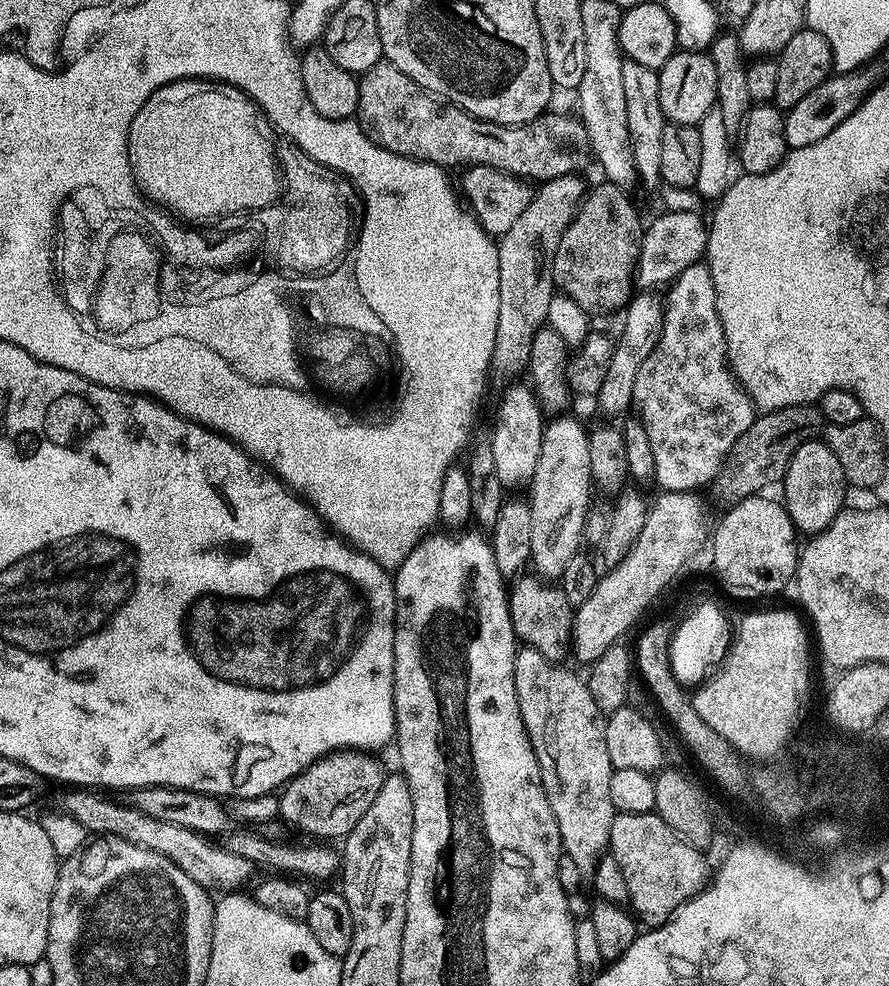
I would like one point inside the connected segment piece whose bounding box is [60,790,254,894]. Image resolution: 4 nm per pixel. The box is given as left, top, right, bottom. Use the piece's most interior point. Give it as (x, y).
(194, 853)

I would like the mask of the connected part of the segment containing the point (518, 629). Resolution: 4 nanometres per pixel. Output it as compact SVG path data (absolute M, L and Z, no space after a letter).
M521 574L510 584L508 609L514 634L521 645L538 650L547 660L563 661L563 656L570 652L573 606L566 602L566 594L555 583L536 574L528 575Z

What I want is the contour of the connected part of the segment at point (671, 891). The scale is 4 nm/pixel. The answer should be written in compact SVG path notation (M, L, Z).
M655 811L642 814L617 812L610 826L608 848L626 877L631 911L644 926L659 926L671 920L685 902L704 891L710 880L705 853L678 838Z

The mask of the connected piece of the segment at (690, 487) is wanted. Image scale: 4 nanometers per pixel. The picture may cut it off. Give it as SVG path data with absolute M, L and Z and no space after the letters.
M699 262L687 266L686 270L682 270L676 280L670 284L667 292L668 296L665 295L663 297L664 329L660 335L660 341L656 343L654 350L650 354L650 358L646 358L646 362L642 362L640 379L638 386L634 390L634 408L635 411L640 411L637 412L638 418L646 426L646 434L650 438L650 450L654 450L655 483L660 483L659 487L666 492L696 492L700 490L703 484L711 485L715 481L716 476L720 473L720 468L726 462L728 455L732 453L733 446L738 442L738 438L742 438L742 434L746 434L746 430L750 430L750 426L755 422L758 409L753 404L752 399L748 397L748 391L742 387L739 380L732 373L728 363L728 343L726 342L726 334L722 330L722 322L718 314L714 278L712 277L711 270L708 269L707 263Z

